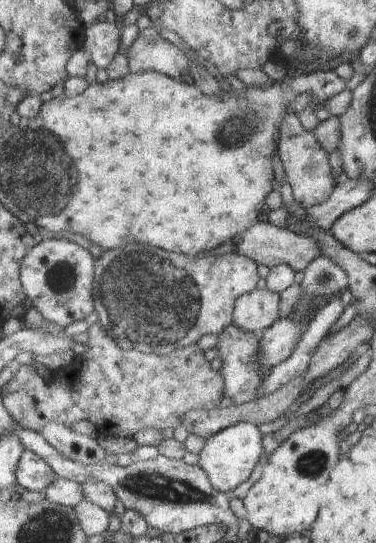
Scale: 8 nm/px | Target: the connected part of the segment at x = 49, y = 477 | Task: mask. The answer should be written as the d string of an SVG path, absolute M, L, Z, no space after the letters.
M27 449L17 475L18 483L31 491L47 491L59 479L58 473L42 455Z

